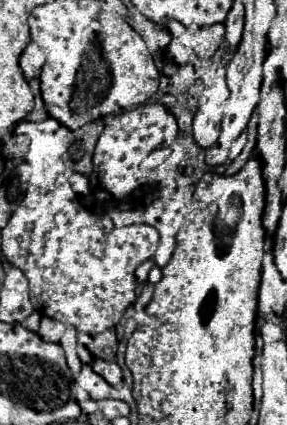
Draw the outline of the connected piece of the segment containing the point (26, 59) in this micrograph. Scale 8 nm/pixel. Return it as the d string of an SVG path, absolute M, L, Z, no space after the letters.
M29 42L25 46L25 50L23 50L23 54L21 54L21 60L19 60L19 66L21 66L25 78L37 78L37 74L43 68L43 64L45 64L43 50L37 44Z

